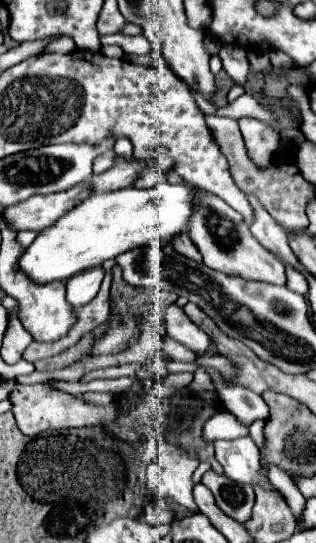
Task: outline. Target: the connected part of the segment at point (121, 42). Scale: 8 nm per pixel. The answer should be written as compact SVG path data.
M121 32L113 36L103 36L101 44L117 44L123 48L125 54L147 54L151 52L151 44L145 36L125 36Z

